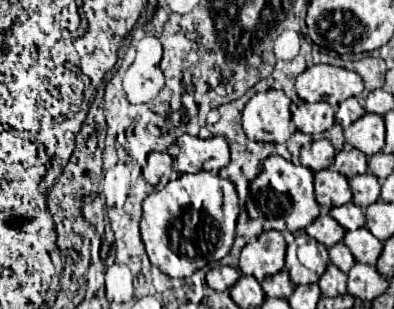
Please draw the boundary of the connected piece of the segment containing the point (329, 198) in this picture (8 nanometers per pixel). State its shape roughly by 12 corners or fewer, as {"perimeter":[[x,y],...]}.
{"perimeter":[[330,168],[314,174],[324,212],[352,200],[348,180]]}

